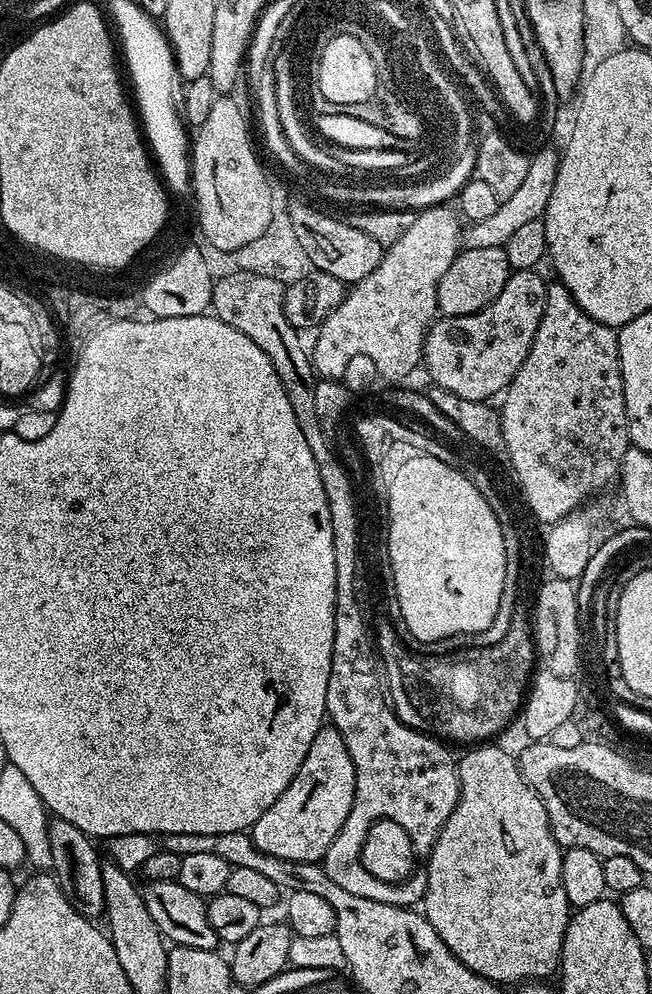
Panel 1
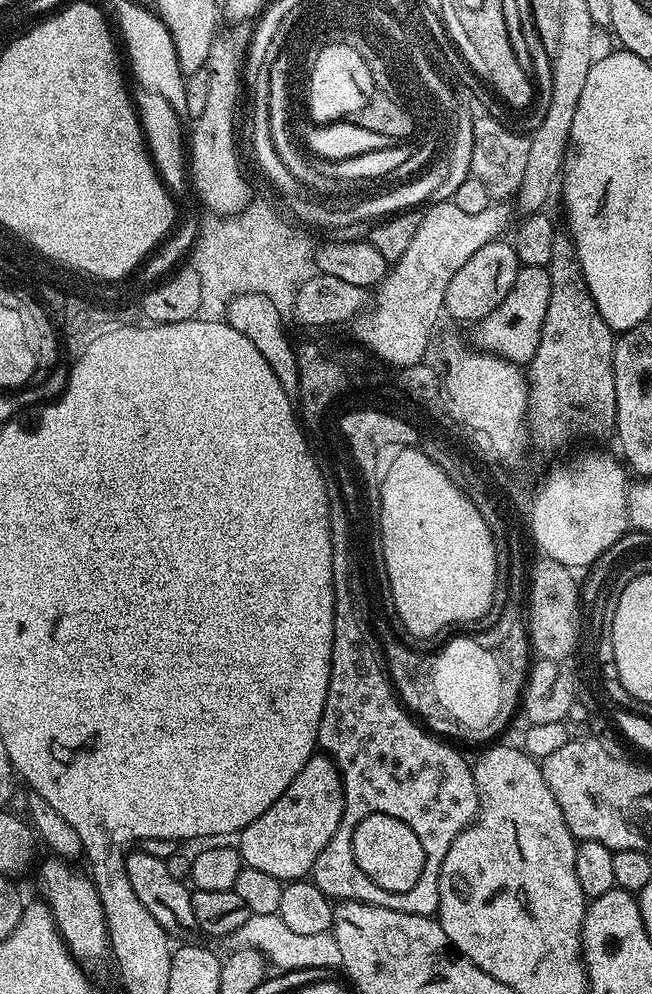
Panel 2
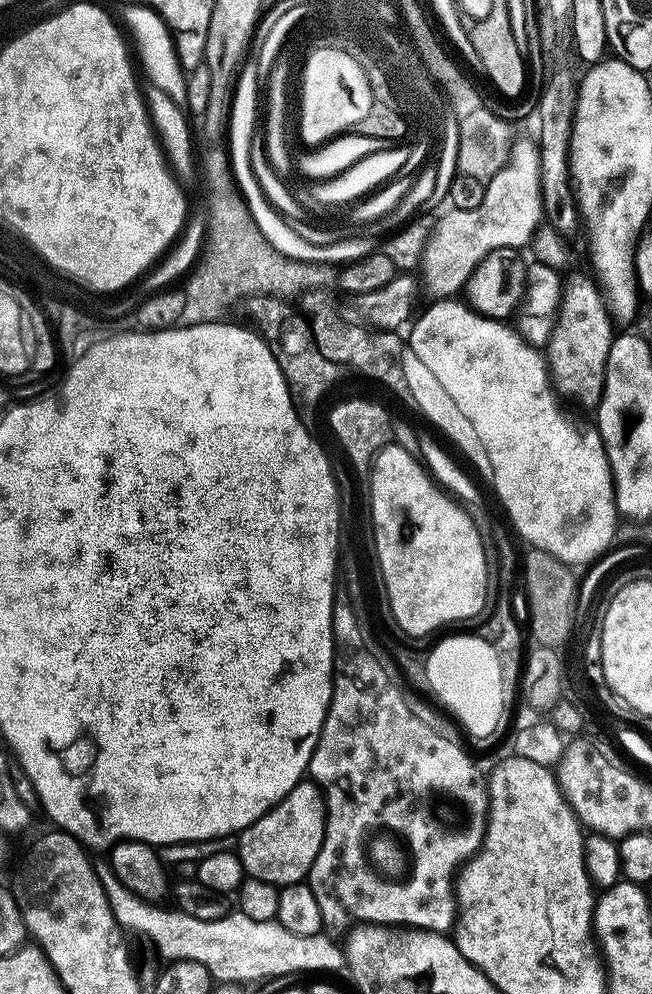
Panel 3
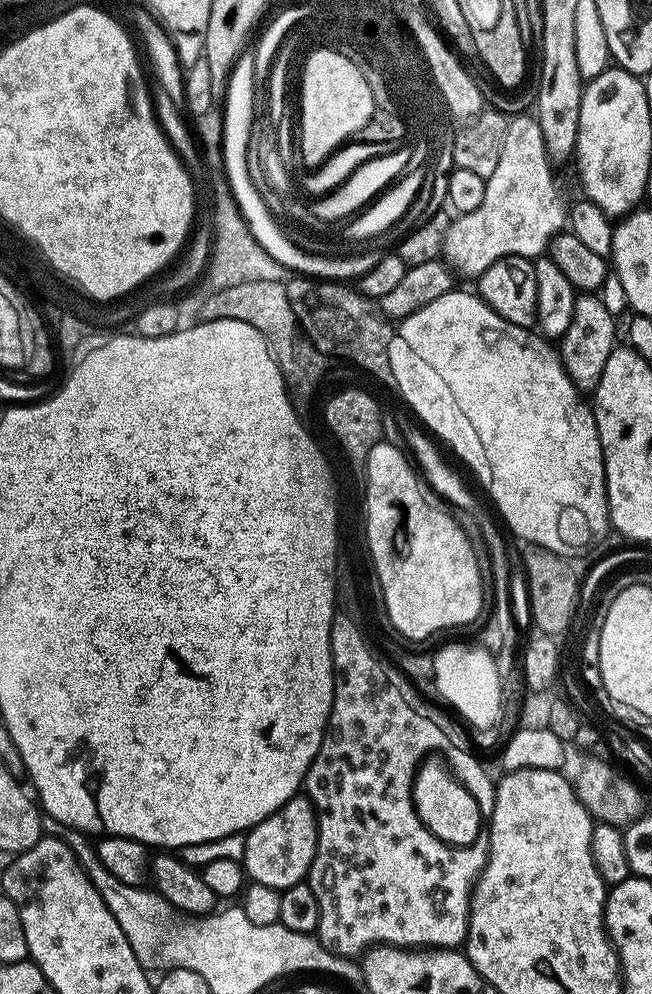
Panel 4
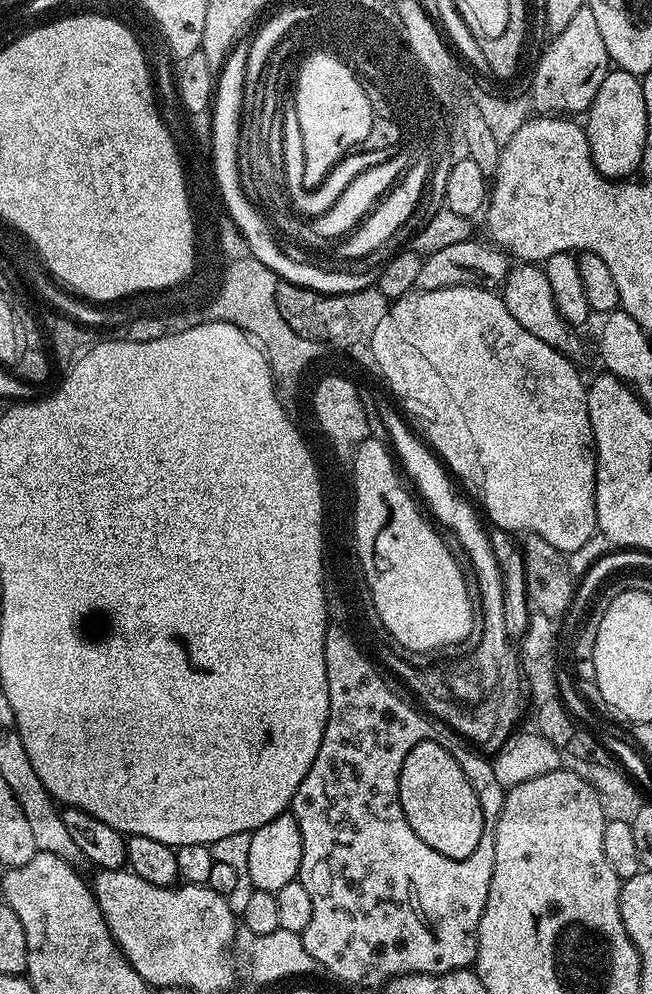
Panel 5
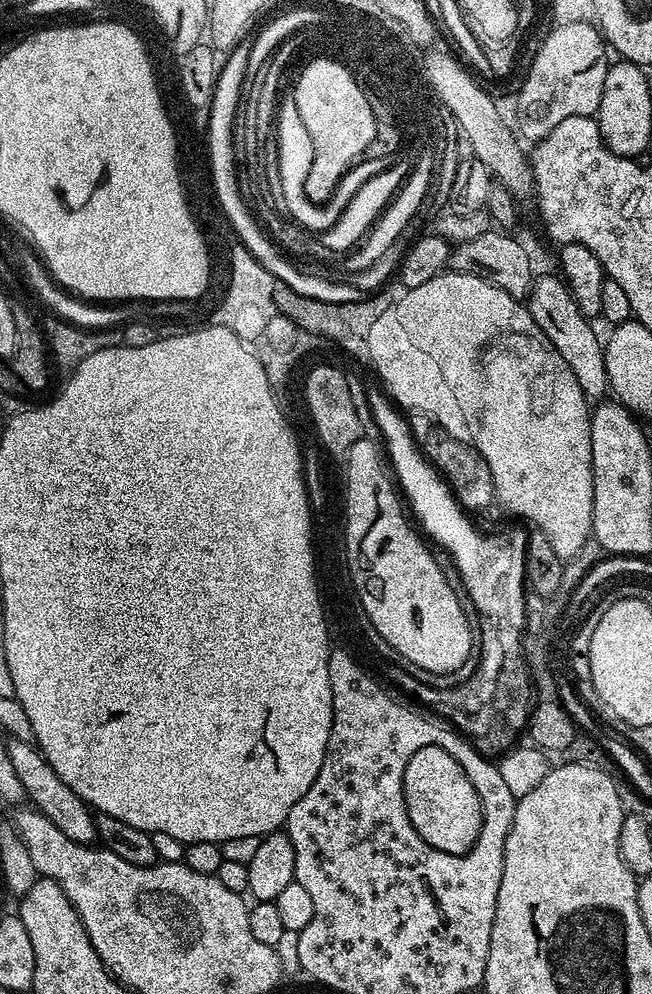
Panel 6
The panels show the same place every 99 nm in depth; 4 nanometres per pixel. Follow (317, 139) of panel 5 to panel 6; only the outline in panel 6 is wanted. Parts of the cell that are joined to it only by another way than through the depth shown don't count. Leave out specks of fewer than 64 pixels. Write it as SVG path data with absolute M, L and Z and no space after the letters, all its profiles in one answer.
M313 64L305 72L300 92L294 96L298 106L298 114L302 114L302 122L306 122L306 131L310 133L310 142L314 142L314 166L310 166L310 174L306 178L306 198L312 204L323 206L336 192L336 187L344 180L344 175L352 168L355 160L359 161L375 134L374 114L369 105L360 99L359 92L352 80L335 64Z

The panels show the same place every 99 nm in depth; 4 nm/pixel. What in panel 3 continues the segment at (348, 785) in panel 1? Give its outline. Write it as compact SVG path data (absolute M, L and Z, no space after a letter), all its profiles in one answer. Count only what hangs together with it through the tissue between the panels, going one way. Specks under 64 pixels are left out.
M308 778L301 780L282 802L239 833L238 855L245 873L277 886L307 881L310 866L314 866L314 858L322 850L327 817L328 807L324 805L324 793L319 785Z

